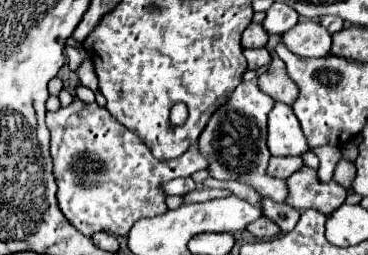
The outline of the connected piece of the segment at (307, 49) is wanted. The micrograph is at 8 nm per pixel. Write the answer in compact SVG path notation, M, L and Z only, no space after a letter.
M300 21L280 39L294 55L300 57L326 57L332 47L332 35L320 21Z

